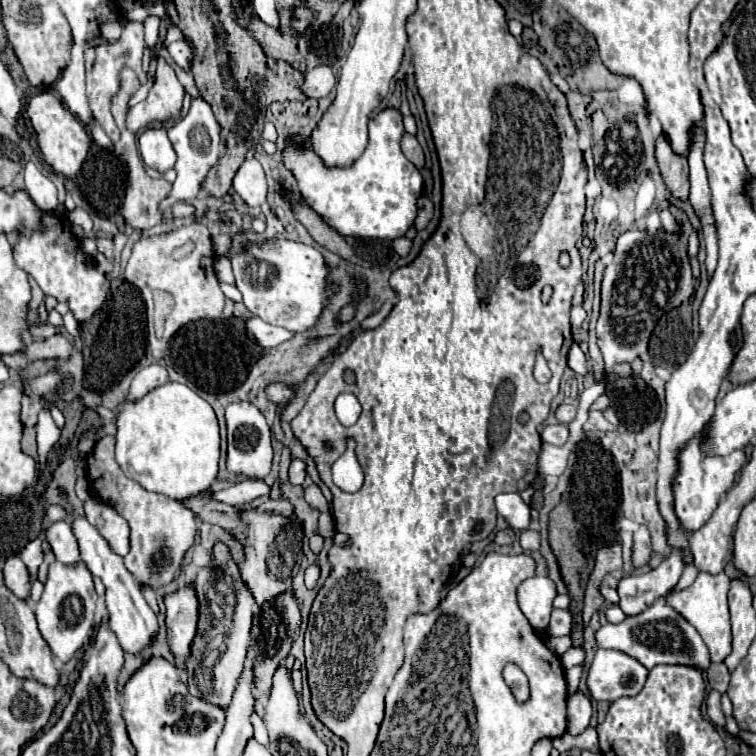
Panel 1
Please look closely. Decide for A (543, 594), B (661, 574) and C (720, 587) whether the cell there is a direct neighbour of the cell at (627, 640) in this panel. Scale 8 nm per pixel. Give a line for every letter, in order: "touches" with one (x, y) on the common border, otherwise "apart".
A: apart
B: touches (646, 609)
C: touches (691, 625)

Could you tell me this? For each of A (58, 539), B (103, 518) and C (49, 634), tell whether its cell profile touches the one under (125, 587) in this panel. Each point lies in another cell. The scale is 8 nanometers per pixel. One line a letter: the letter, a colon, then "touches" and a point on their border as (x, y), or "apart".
A: touches (77, 545)
B: touches (102, 536)
C: touches (87, 567)

